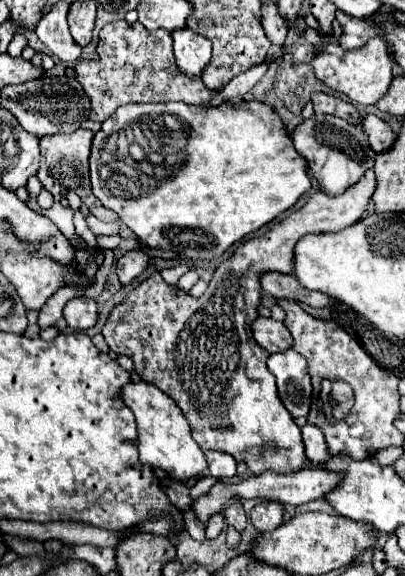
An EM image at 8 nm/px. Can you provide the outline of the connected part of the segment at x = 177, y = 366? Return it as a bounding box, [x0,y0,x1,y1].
[103,169,377,473]

